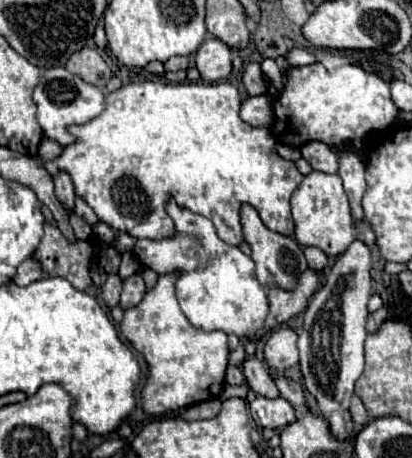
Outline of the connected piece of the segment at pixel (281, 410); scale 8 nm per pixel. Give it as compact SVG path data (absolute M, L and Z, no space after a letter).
M255 397L249 403L249 413L259 427L269 427L269 429L283 429L285 425L295 421L295 409L283 397L277 399Z

